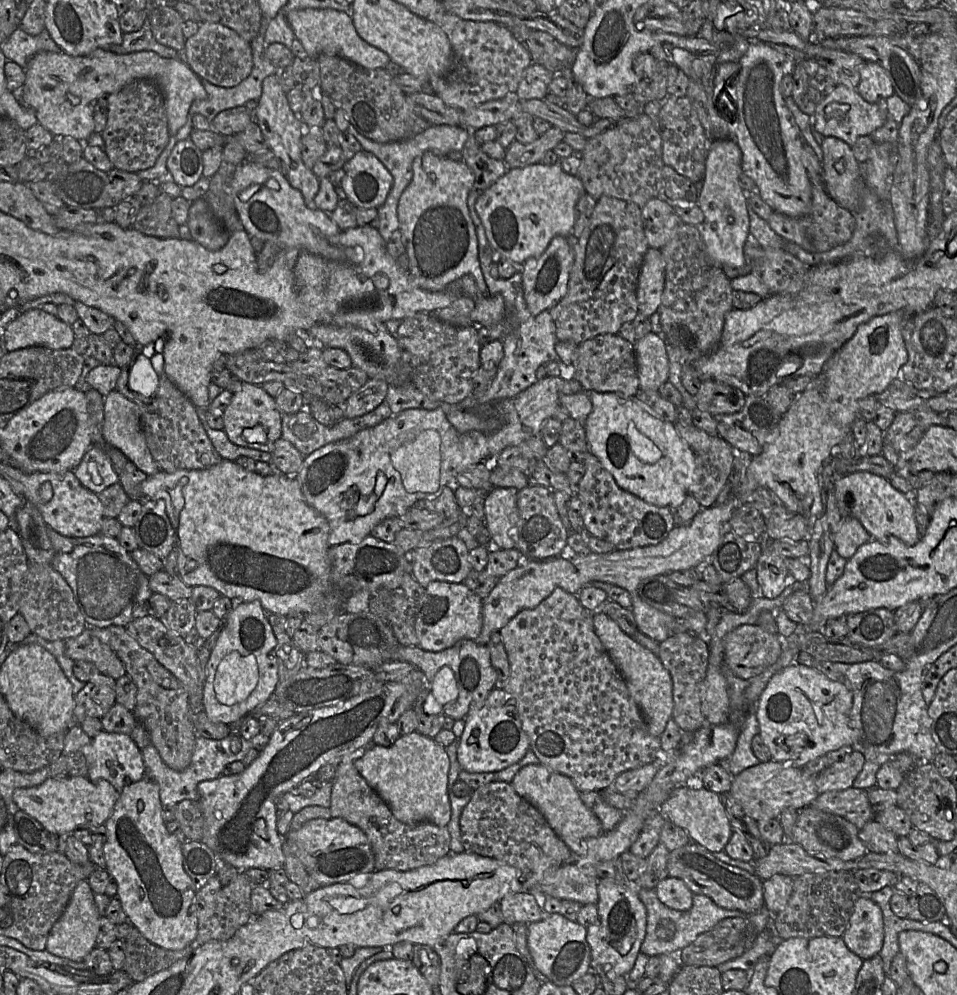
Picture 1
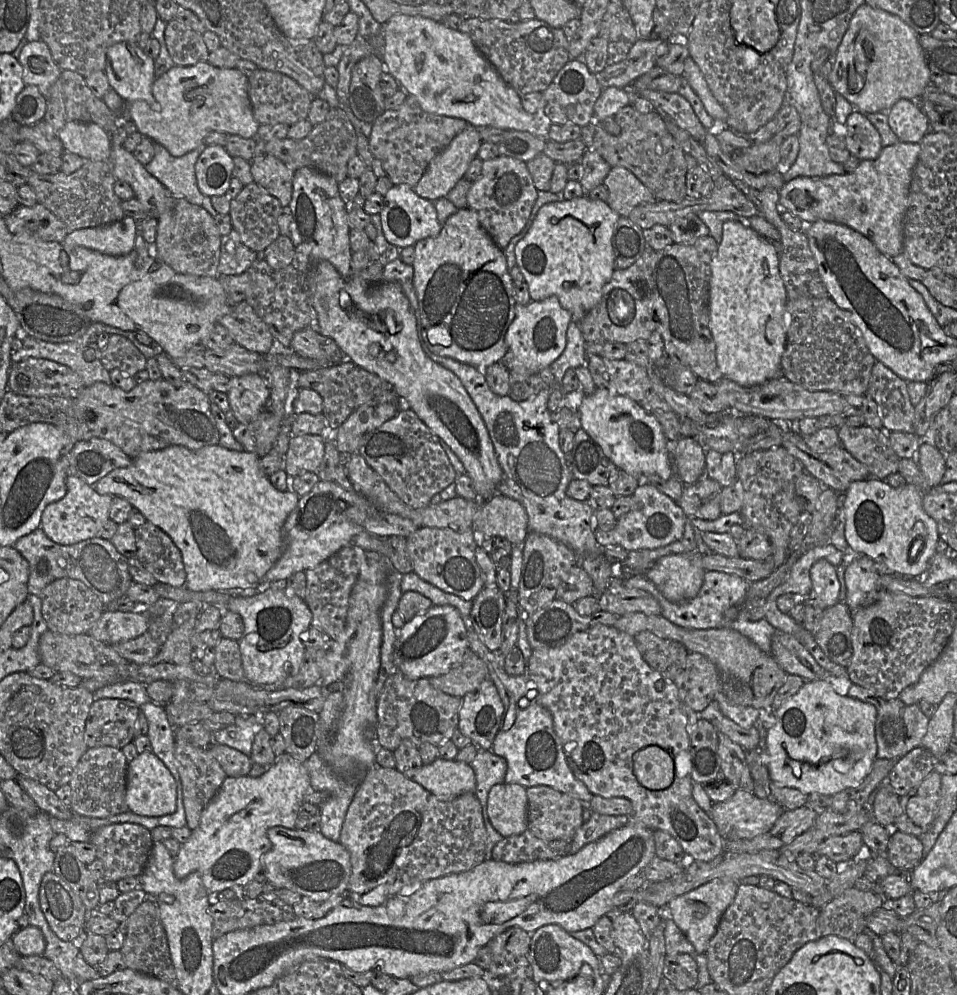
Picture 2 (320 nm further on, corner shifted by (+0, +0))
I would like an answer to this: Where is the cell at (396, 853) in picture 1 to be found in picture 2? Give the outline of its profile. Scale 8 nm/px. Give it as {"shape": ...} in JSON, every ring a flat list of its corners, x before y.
{"shape":[[375,765,360,772,340,834,340,843,348,850,352,866,347,892,363,895,360,904,378,906,389,897,414,892,430,880,470,871,486,860,487,832,481,804,474,793,442,799,396,768]]}

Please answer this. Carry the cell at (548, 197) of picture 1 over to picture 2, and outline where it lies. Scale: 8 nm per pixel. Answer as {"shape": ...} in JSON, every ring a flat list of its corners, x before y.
{"shape":[[587,195,543,205,525,236,517,242,514,248,516,265,528,284,531,299,540,301,555,296,562,307,571,313,572,321,583,318,598,304,602,288,610,280,615,270,612,240,620,217,607,202,592,200]]}

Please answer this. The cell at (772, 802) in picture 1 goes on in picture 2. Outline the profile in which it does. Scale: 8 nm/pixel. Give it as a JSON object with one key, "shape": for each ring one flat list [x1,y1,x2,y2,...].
{"shape":[[735,790,728,800,713,804,711,817,724,841,751,840,768,832,783,812,774,800]]}

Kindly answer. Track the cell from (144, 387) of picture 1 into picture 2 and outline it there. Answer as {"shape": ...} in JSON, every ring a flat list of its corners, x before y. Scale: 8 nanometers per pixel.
{"shape":[[148,379,138,383,132,390,124,391,112,384,97,382,85,387,73,400,73,409,79,440,88,440,94,437,109,440,132,459,141,453,162,450,169,446,199,449,219,444,219,430,211,412,210,399,206,393,191,383,176,387,164,379]]}

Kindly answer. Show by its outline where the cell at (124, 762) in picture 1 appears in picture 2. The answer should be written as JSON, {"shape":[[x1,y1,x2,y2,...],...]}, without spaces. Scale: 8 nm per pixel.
{"shape":[[153,752,137,755,128,763,126,804,135,814,160,817,175,812,177,808,177,785,166,765]]}

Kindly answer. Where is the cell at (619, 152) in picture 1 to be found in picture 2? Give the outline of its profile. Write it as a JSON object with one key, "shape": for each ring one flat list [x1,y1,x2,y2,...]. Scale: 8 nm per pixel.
{"shape":[[612,167,603,184,609,191,608,205,621,217,629,216,631,211,638,206,658,201,654,194,631,171,624,167]]}

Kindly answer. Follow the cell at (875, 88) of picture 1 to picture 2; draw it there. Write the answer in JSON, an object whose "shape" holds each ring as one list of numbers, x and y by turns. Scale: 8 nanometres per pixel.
{"shape":[[900,99,887,112,888,123,902,142,920,143,930,130,929,119,916,101]]}

